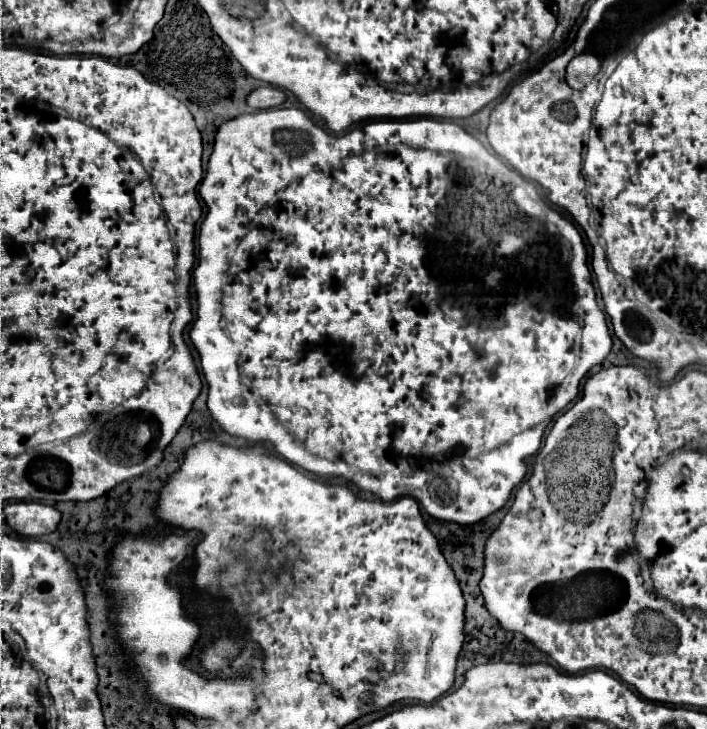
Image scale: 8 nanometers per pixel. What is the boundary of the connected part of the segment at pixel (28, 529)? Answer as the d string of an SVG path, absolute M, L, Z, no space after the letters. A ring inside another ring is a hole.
M37 501L9 503L5 507L5 515L7 525L25 537L39 537L51 533L61 521L61 513L55 507Z

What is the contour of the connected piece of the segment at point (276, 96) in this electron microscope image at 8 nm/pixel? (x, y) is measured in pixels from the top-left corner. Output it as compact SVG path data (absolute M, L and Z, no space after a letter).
M259 87L255 89L249 97L247 97L247 103L253 107L253 109L271 109L271 107L279 107L281 103L285 101L285 93L277 87Z

